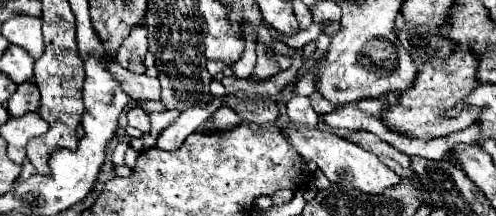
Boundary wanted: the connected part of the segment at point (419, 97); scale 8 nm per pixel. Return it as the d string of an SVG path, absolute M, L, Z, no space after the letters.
M460 48L450 56L450 60L432 58L420 64L414 86L400 92L400 102L392 106L392 110L380 116L382 124L388 126L392 132L420 140L432 140L472 126L480 116L480 110L474 106L464 106L464 110L456 118L442 118L440 114L444 110L454 108L458 100L464 100L478 86L478 80L474 78L476 68L478 68L478 58L470 50L460 50Z

